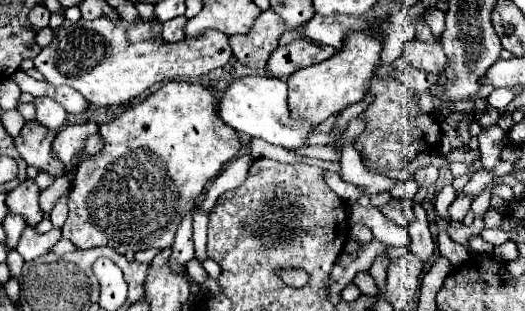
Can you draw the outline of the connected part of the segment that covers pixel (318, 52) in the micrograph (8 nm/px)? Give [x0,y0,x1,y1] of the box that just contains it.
[267,35,335,77]

